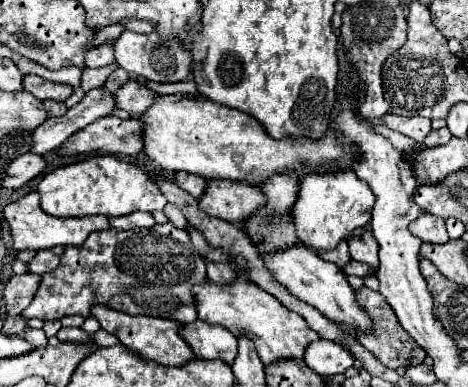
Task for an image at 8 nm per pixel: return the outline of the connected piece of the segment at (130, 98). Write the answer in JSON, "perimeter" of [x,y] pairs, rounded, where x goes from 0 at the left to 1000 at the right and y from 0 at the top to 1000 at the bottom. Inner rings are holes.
{"perimeter":[[[276,207],[246,238],[246,279],[259,279],[259,284],[267,284],[276,295],[301,300],[323,274],[331,248],[335,248],[331,238],[314,233],[297,212]]]}

